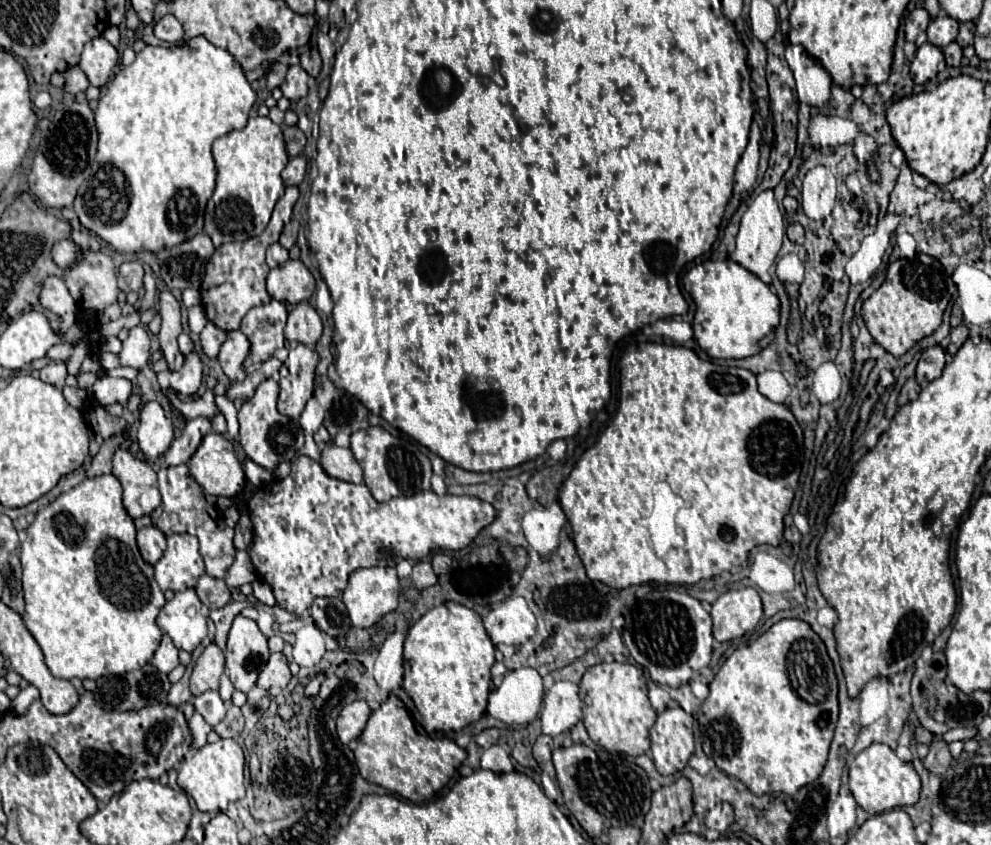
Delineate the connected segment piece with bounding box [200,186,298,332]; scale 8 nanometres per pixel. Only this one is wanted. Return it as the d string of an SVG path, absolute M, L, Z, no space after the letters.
M288 186L284 196L276 202L272 218L268 228L258 237L249 238L243 242L228 242L222 244L220 248L216 248L216 252L210 256L208 264L206 264L206 274L202 278L200 284L200 296L202 296L202 308L208 316L208 320L212 324L216 324L222 330L238 330L240 322L244 318L244 314L254 308L254 306L262 306L266 302L272 300L272 296L266 292L266 276L270 272L270 268L266 266L264 260L264 252L270 244L278 242L278 236L282 232L282 210L288 210L288 216L292 214L292 206L298 200L298 186Z

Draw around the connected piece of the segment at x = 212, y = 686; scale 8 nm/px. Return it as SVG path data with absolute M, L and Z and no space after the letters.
M212 642L204 648L190 676L190 692L198 696L206 690L218 690L220 676L224 672L224 652Z

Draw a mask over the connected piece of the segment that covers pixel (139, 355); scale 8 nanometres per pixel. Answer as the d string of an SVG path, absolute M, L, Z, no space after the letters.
M136 326L130 330L130 336L122 342L122 350L118 354L120 366L130 366L140 370L148 364L150 358L150 336L144 326Z

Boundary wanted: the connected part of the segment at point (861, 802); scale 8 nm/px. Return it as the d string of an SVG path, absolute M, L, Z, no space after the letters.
M872 744L862 750L850 764L850 792L858 806L868 814L880 814L898 806L916 804L920 794L920 776L910 762L900 760L894 750L886 744Z

